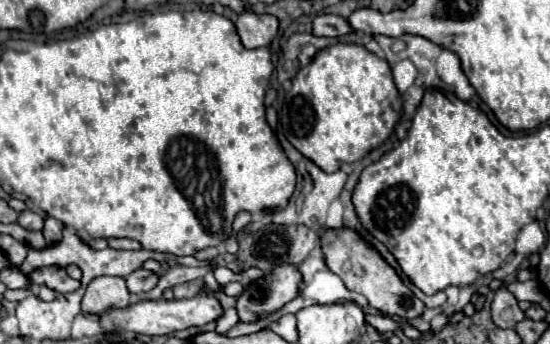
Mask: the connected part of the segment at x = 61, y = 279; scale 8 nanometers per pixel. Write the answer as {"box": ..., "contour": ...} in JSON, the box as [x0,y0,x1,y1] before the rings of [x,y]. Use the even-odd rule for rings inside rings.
{"box":[29,267,79,293],"contour":[[[43,267],[35,269],[29,277],[37,285],[47,285],[49,289],[55,289],[57,293],[71,293],[79,287],[79,281],[71,279],[63,267]]]}

